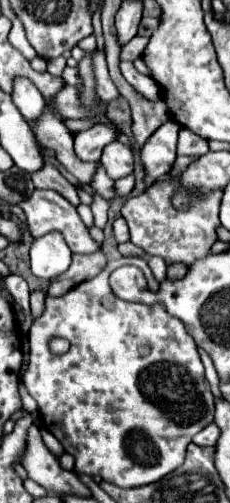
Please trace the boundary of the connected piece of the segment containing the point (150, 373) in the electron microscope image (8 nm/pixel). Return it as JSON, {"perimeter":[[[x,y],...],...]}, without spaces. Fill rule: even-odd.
{"perimeter":[[[122,257],[110,261],[94,279],[72,287],[66,295],[46,297],[46,309],[32,323],[28,333],[30,363],[22,379],[38,403],[44,427],[62,443],[64,451],[74,457],[74,471],[100,477],[118,487],[142,487],[162,479],[184,463],[186,447],[192,437],[214,419],[214,395],[204,379],[204,365],[196,343],[184,329],[184,323],[168,315],[162,303],[128,303],[112,293],[108,277],[122,265],[140,267],[148,289],[158,291],[160,285],[144,259]],[[50,337],[66,337],[70,341],[70,355],[50,353]]]}

